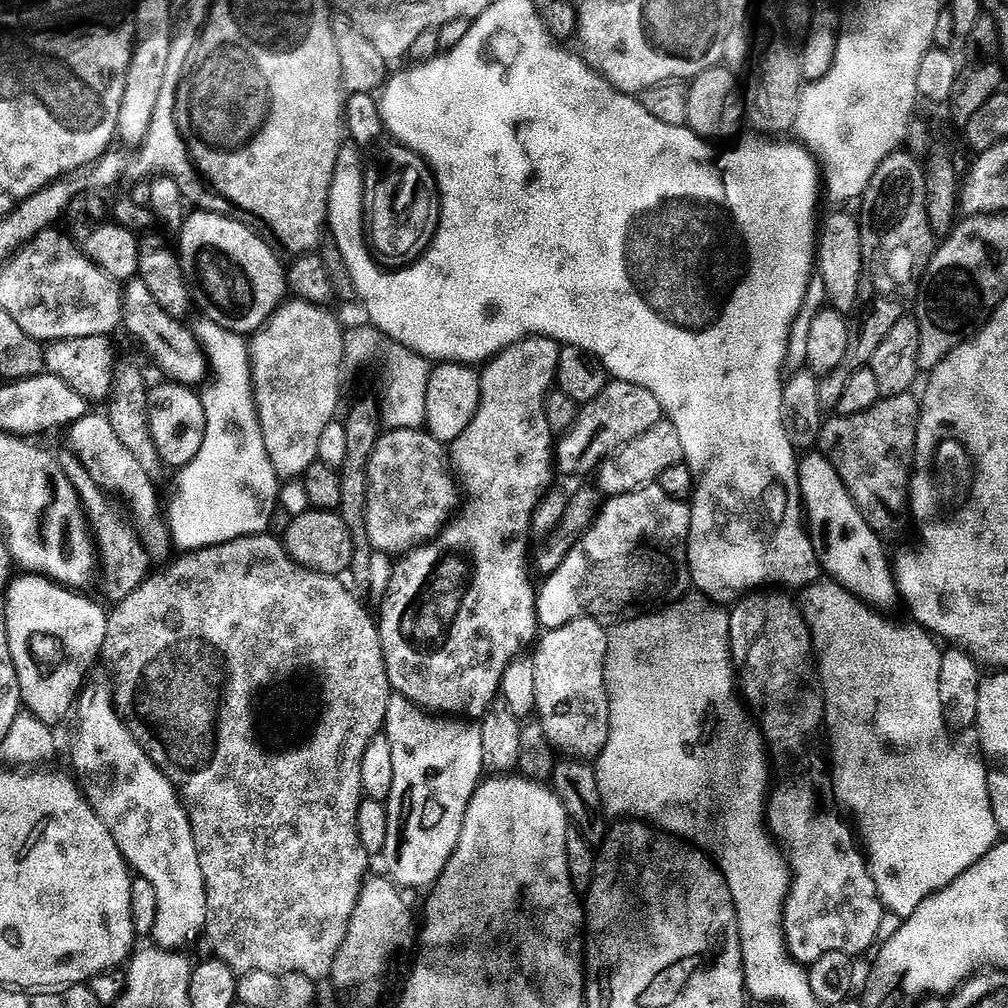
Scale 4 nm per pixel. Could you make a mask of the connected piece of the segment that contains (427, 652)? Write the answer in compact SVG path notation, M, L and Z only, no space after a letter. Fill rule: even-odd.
M529 334L508 344L507 347L497 352L483 365L480 372L480 405L470 422L470 426L466 426L464 433L451 445L450 452L454 457L455 467L457 469L460 467L466 475L473 476L480 483L480 488L484 491L484 501L481 502L480 509L469 520L453 519L445 527L444 531L437 535L435 540L423 544L419 548L414 548L407 553L395 565L392 581L389 582L388 593L382 600L384 613L378 616L378 627L380 629L380 641L384 647L386 670L392 683L392 691L404 696L429 714L443 714L448 718L479 718L485 716L488 712L488 707L490 707L493 700L497 699L500 692L500 679L504 676L506 666L523 649L520 647L523 646L524 640L533 639L532 641L535 641L537 639L537 589L534 587L534 584L532 588L532 580L528 577L525 566L520 564L520 559L524 556L524 548L520 545L520 539L523 538L524 531L533 527L533 513L542 494L540 488L547 484L548 479L552 476L552 472L554 473L554 433L552 427L546 422L544 397L552 391L556 383L560 349L561 345L548 336Z

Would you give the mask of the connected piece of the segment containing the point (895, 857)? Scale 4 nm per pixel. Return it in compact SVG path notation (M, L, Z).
M817 582L808 585L803 593L802 611L808 629L812 631L812 646L818 657L818 679L824 693L826 709L826 728L832 731L832 748L836 751L836 772L840 775L840 788L848 798L848 804L860 818L860 826L864 830L863 839L866 841L868 866L872 869L872 877L880 895L880 901L885 909L899 918L907 918L935 894L950 886L970 866L977 864L1001 839L998 822L994 822L994 810L990 806L988 793L988 773L984 768L984 760L980 757L980 748L972 744L968 738L953 739L951 727L940 700L939 668L941 649L936 649L937 641L925 629L908 624L895 624L884 616L879 616L877 609L870 603L865 603L859 596L853 596L847 588L835 582Z

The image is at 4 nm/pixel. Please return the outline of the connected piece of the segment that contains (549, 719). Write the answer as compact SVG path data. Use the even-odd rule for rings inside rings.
M596 618L572 620L566 626L545 631L534 649L535 715L553 749L562 748L566 751L563 753L588 758L599 757L608 740L608 682L604 678L604 664L608 661L610 636L600 624L603 623Z

